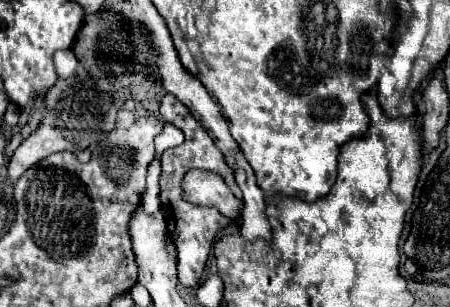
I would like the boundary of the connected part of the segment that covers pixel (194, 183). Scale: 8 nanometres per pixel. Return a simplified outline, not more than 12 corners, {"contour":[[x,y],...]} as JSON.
{"contour":[[190,170],[182,186],[186,200],[216,206],[240,222],[242,200],[220,174]]}

